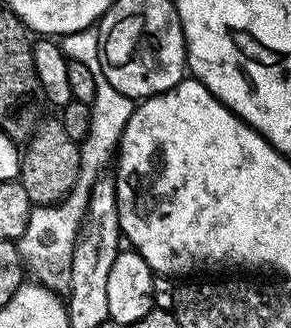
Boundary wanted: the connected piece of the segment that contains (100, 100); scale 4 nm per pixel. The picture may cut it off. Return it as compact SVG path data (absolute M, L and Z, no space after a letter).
M95 28L83 29L77 33L67 34L63 38L62 48L71 60L78 63L86 63L86 67L90 67L90 72L94 74L94 83L98 83L98 91L91 103L92 118L90 119L89 133L86 135L84 141L79 142L80 174L76 180L75 187L65 195L63 201L59 201L56 205L37 205L33 208L31 215L28 216L26 231L18 238L20 254L24 260L24 268L30 274L31 280L39 282L46 286L46 288L55 291L67 290L70 283L70 267L74 263L74 247L80 234L80 226L83 225L84 216L88 210L90 191L94 187L96 180L105 172L104 167L107 163L109 166L113 155L119 150L122 131L126 127L126 123L130 123L130 115L134 108L133 98L122 95L122 91L110 87L110 79L106 79L106 75L102 71L102 63L100 62L100 34Z

